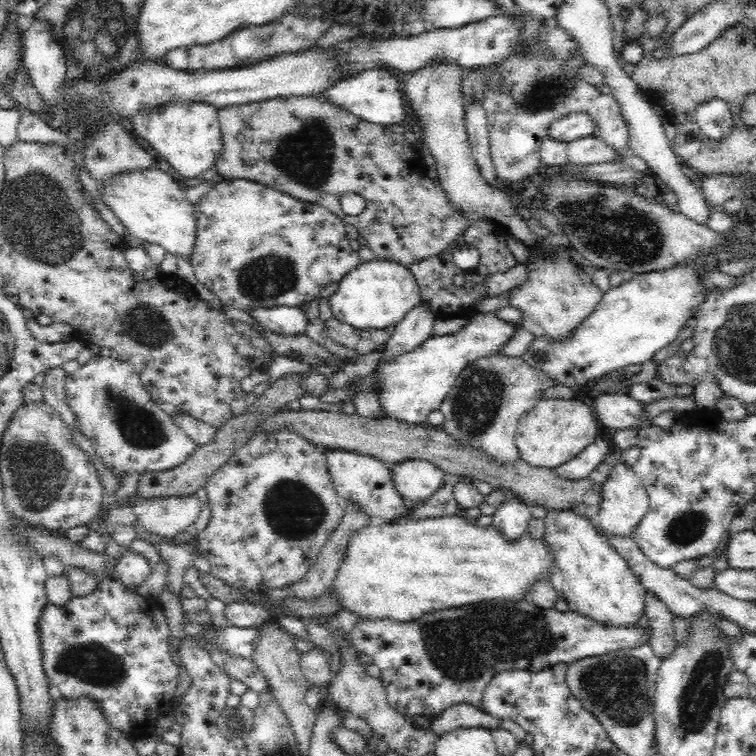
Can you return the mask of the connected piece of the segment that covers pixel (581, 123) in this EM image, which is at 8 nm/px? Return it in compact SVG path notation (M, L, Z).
M571 112L550 124L548 135L558 142L570 142L594 134L598 121L588 112Z

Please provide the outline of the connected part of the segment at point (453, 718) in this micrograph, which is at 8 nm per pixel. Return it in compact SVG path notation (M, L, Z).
M464 702L464 704L454 704L454 706L444 710L442 714L432 718L429 727L439 737L456 728L483 727L490 730L498 729L502 721L503 719L498 720L498 718L490 716L488 712Z

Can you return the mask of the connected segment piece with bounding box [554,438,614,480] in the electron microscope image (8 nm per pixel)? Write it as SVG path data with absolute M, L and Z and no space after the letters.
M597 438L592 444L588 444L578 456L574 456L574 458L562 464L562 466L554 468L554 470L561 478L582 480L589 477L600 466L600 463L604 463L613 457L612 444L604 438Z

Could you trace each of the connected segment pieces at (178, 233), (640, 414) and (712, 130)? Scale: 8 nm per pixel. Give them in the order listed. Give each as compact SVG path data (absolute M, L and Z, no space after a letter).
M160 168L132 169L131 171L120 171L112 173L105 181L96 179L98 187L98 196L104 206L108 206L114 213L114 216L120 220L127 232L132 236L140 238L147 243L156 243L174 255L189 256L196 232L196 214L195 208L186 198L186 192L174 182L174 178L160 170Z
M626 392L603 393L594 399L597 420L602 427L612 431L618 429L641 429L652 425L645 406Z
M714 98L699 104L695 117L701 133L712 142L720 142L731 133L732 113L723 100Z

